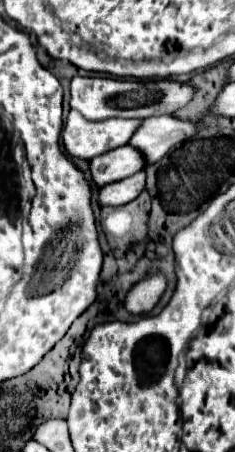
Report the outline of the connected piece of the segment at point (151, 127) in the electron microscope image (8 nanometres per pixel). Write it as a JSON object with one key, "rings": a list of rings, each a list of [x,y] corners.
{"rings":[[[161,115],[143,119],[143,125],[137,129],[137,133],[131,137],[129,145],[137,147],[145,159],[147,165],[157,163],[167,151],[183,143],[183,139],[189,139],[195,135],[195,131],[201,131],[205,125],[201,121],[189,121],[179,119],[173,115]]]}

